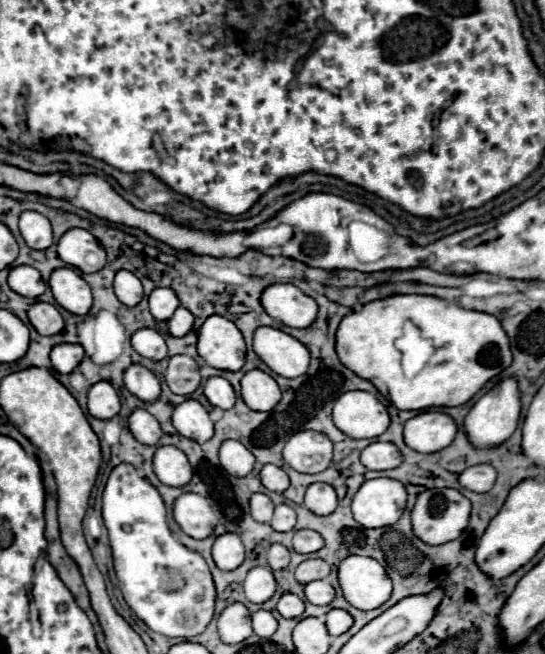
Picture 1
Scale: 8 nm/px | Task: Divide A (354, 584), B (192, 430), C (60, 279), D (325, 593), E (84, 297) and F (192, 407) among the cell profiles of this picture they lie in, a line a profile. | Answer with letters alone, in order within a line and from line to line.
A
B F
C E
D

